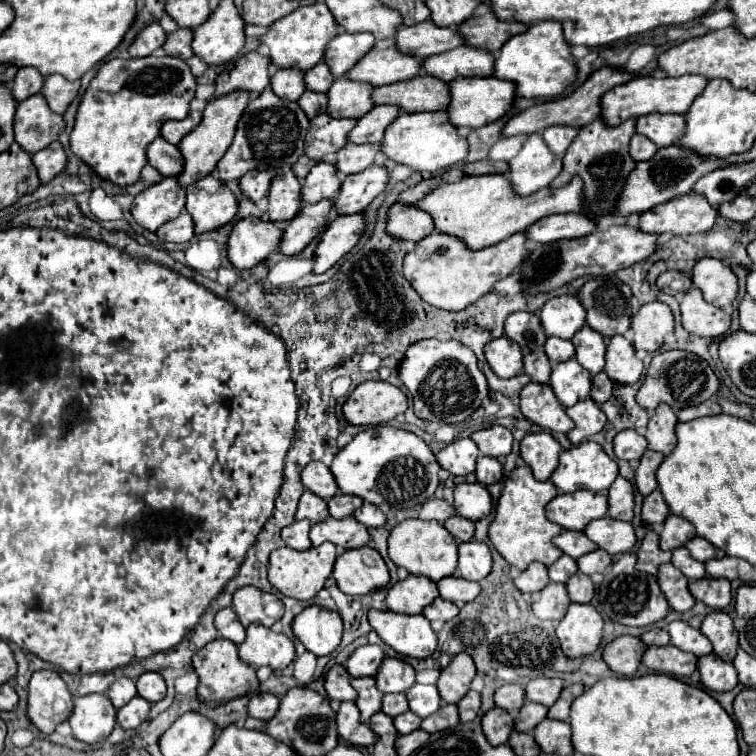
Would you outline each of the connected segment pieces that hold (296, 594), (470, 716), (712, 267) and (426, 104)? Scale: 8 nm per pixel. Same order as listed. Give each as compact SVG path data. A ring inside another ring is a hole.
M323 543L307 551L297 551L291 547L275 549L269 559L269 579L283 595L299 601L307 601L307 599L313 599L323 589L327 577L333 571L335 559L337 559L337 547L333 543Z
M469 691L461 701L459 701L459 717L461 721L473 721L479 715L481 709L481 695L477 691Z
M701 259L693 267L691 279L703 291L703 299L715 307L729 307L737 299L737 275L719 259Z
M417 75L407 81L375 87L371 99L375 105L397 105L405 113L445 111L449 105L447 83L431 75Z

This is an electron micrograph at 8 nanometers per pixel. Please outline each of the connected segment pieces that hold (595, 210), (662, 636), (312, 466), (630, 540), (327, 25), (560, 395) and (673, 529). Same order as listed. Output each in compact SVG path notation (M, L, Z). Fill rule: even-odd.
M601 119L585 125L567 149L563 157L563 169L549 187L563 187L579 175L583 179L583 215L591 221L597 221L603 215L611 215L615 211L623 183L635 169L635 161L629 155L629 139L633 133L633 119L621 123L619 127L607 127L605 123L601 123Z
M651 627L641 635L645 645L667 645L669 643L669 633L661 627Z
M311 461L301 473L301 481L309 491L323 497L325 501L331 499L339 491L331 469L327 465L323 465L321 461Z
M601 517L597 521L591 521L583 533L611 555L627 553L637 543L633 525L627 521L615 521L611 517Z
M317 1L307 7L297 7L293 13L275 21L265 35L259 37L261 45L269 47L269 59L275 67L295 67L299 71L307 71L323 59L323 51L327 43L337 35L337 23L329 13L323 1Z
M571 359L553 367L549 385L553 387L557 399L565 407L571 407L577 401L583 401L589 397L591 375L575 359Z
M669 515L663 525L659 545L661 545L661 549L677 549L677 547L685 545L689 539L693 539L695 535L697 535L697 531L687 519L683 519L679 515Z

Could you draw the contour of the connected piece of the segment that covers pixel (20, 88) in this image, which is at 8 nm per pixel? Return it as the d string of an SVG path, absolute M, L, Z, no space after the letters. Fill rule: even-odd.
M23 67L15 75L15 81L11 85L11 95L17 101L23 101L29 95L39 93L41 87L43 87L43 75L35 67Z

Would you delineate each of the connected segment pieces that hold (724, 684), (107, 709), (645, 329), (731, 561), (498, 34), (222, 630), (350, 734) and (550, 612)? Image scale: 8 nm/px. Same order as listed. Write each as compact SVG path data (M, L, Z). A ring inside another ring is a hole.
M705 655L699 659L699 673L701 673L701 683L709 687L711 691L731 691L739 681L737 681L737 671L731 663L719 659L717 655Z
M103 693L75 699L75 709L69 717L73 735L85 743L99 743L109 737L117 721L117 709Z
M653 301L633 315L631 329L635 331L633 345L637 351L657 351L663 347L665 335L673 333L675 319L669 305Z
M723 557L723 559L711 559L705 563L709 577L725 577L729 581L737 579L737 559L735 557Z
M493 13L469 17L465 23L457 27L457 33L461 33L469 47L483 47L493 55L499 53L499 47L503 47L503 43L507 43L511 35L519 35L523 31L527 31L525 23L501 21Z
M231 607L217 611L215 627L221 637L233 641L235 645L241 645L245 641L245 627L239 623L239 619Z
M343 701L337 713L337 727L343 741L359 747L373 745L379 735L375 735L365 723L359 721L359 709L353 701Z
M549 583L537 597L533 603L533 613L539 619L551 619L551 621L559 621L563 619L563 615L567 613L569 607L569 595L567 595L567 587L563 583Z

